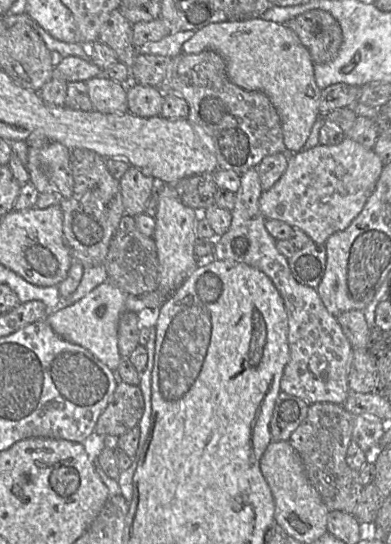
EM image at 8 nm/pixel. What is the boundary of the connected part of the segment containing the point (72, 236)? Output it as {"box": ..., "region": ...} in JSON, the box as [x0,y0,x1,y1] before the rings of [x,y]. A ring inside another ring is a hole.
{"box":[35,149,125,268],"region":[[[70,149],[69,165],[74,180],[72,196],[66,199],[59,192],[39,193],[35,207],[46,209],[50,206],[59,206],[63,212],[64,239],[72,259],[81,262],[84,268],[102,265],[108,253],[110,241],[125,214],[119,180],[108,172],[105,158],[88,149]]]}

